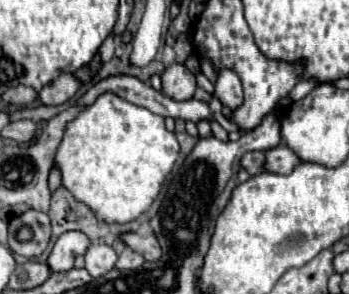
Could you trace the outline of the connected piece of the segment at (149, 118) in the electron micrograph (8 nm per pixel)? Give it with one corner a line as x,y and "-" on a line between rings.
105,92
67,124
55,162
63,172
63,186
91,206
97,218
131,222
149,210
177,156
179,142
175,132
165,128
163,116

